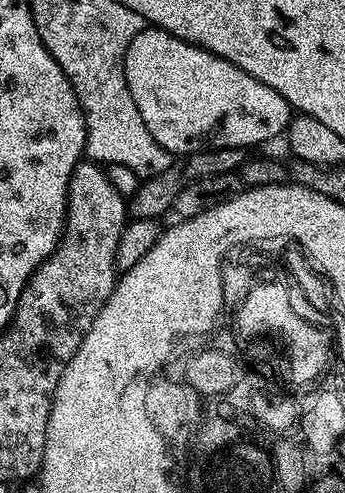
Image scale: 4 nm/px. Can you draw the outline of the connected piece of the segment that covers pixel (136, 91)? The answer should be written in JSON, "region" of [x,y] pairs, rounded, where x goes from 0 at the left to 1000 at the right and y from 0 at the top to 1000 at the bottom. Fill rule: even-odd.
{"region":[[[420,55],[391,73],[357,114],[357,150],[374,193],[386,193],[386,209],[397,209],[397,225],[409,225],[420,258],[432,258],[432,274],[501,314],[577,310],[586,302],[704,302],[794,278],[817,280],[849,235],[843,213],[791,176],[768,176],[757,160],[733,160],[699,136],[513,79],[475,59]]]}

